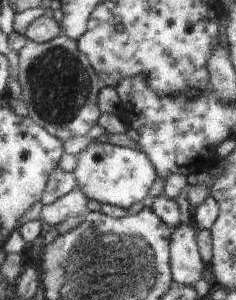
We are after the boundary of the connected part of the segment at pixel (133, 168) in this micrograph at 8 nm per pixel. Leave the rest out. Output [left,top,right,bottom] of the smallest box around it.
[76,142,158,210]

